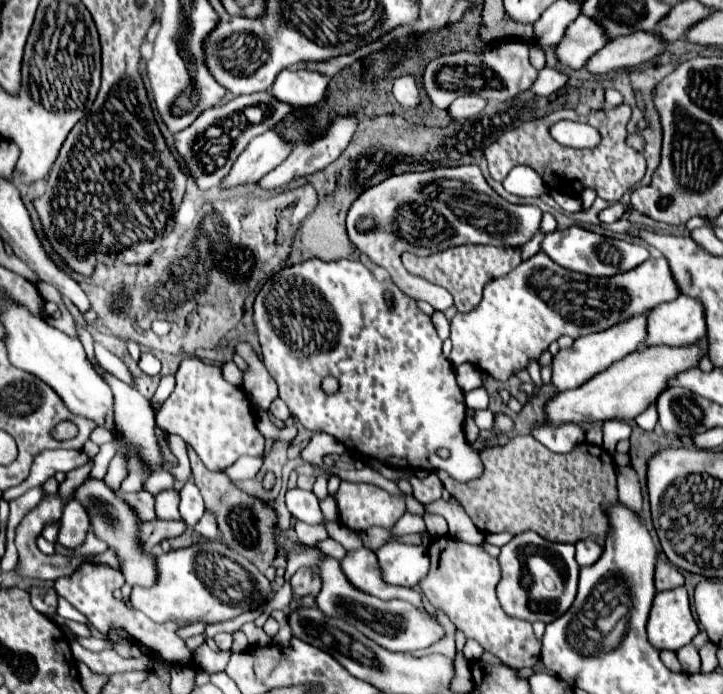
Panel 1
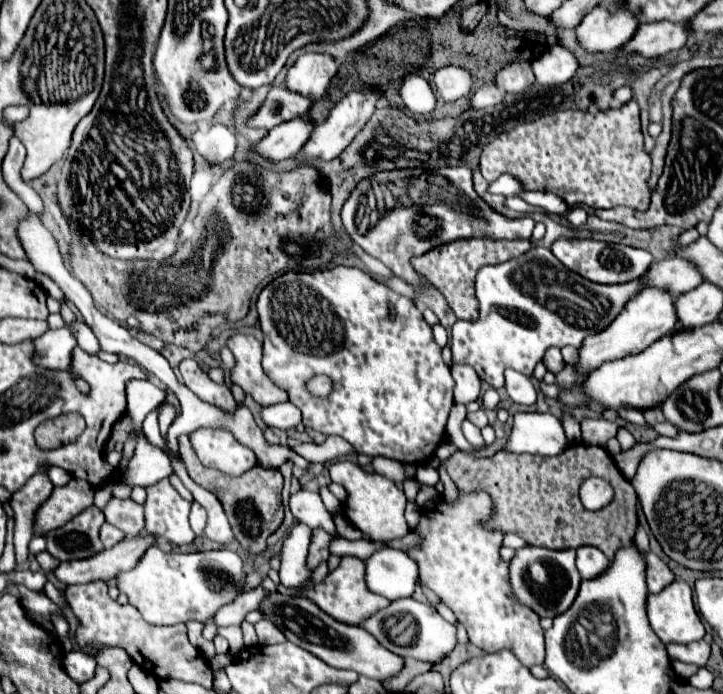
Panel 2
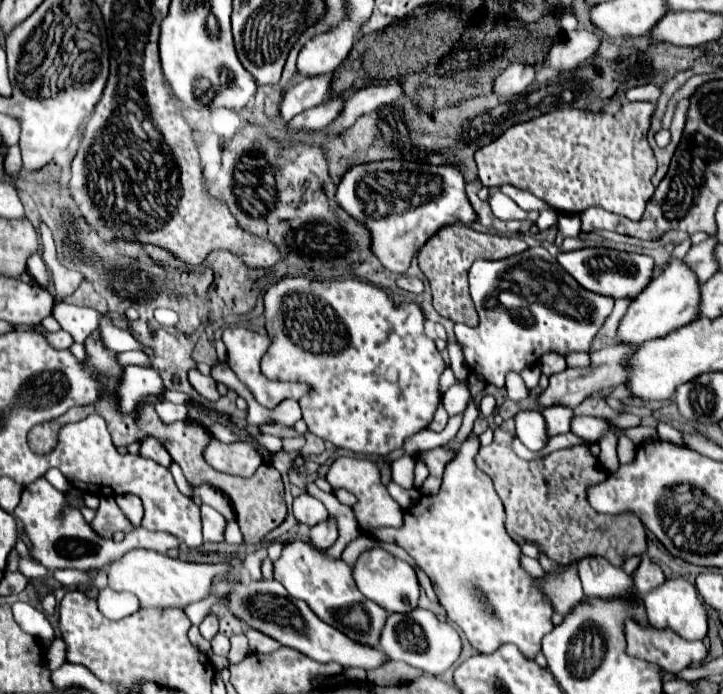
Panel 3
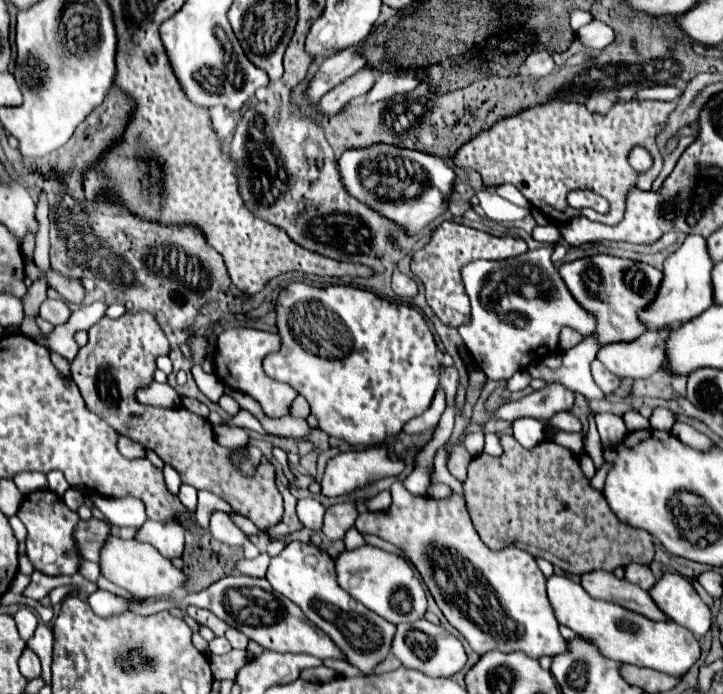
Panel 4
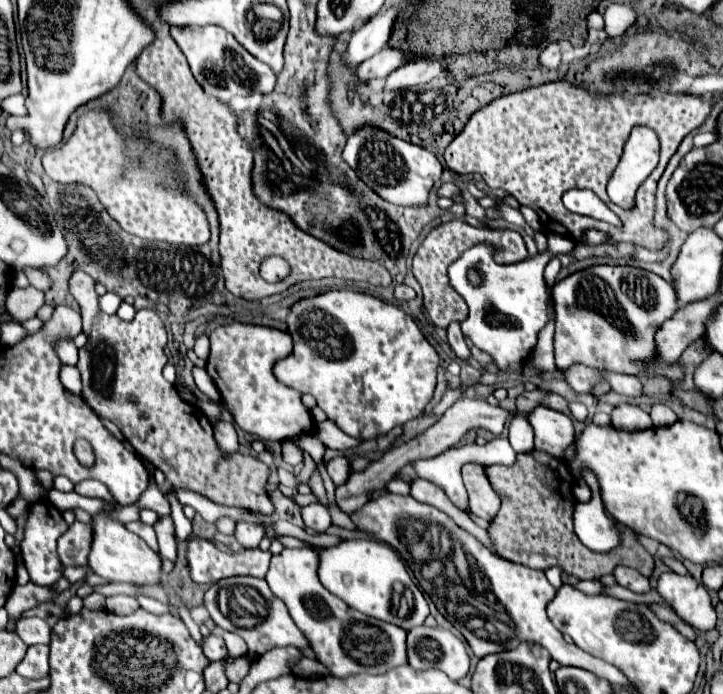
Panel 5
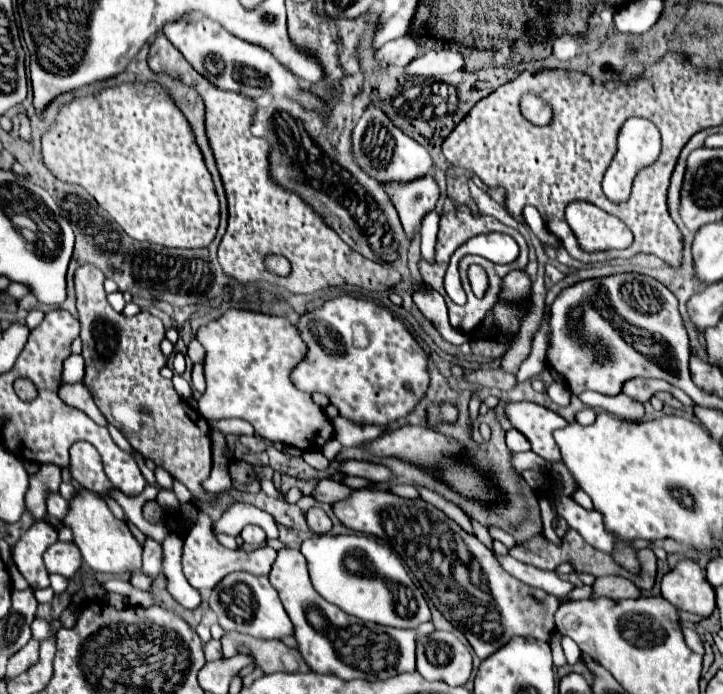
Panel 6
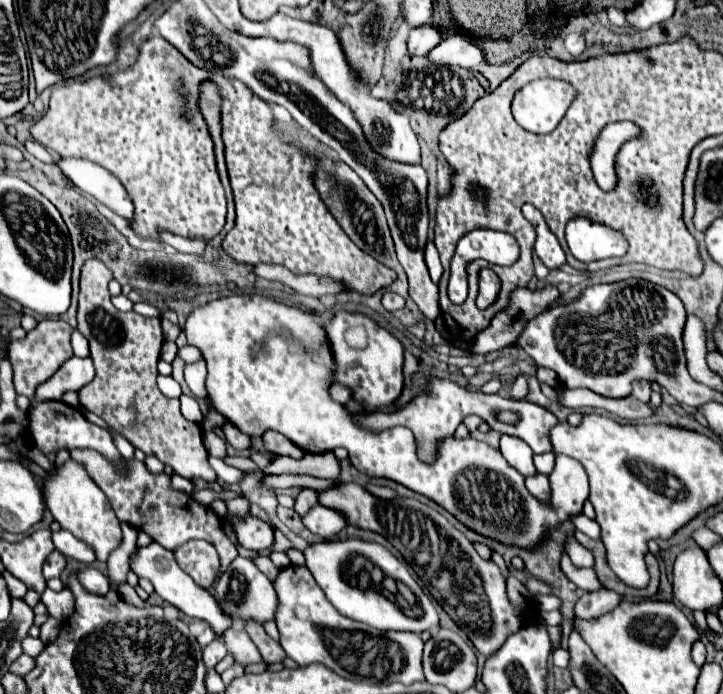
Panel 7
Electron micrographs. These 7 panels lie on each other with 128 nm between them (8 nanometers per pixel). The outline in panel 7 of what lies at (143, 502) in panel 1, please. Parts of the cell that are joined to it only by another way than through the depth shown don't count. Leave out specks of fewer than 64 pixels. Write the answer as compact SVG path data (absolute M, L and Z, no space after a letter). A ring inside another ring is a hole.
M54 550L46 562L44 562L44 578L50 580L50 578L58 578L66 568L66 556L58 550Z

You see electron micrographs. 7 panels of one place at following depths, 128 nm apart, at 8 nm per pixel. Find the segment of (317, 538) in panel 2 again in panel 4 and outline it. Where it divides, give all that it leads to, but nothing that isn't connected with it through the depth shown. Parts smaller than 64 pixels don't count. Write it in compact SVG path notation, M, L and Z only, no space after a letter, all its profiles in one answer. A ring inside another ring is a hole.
M352 502L334 504L334 506L326 508L322 534L328 540L342 540L344 534L354 526L356 516L358 516L358 512L356 512L356 506Z

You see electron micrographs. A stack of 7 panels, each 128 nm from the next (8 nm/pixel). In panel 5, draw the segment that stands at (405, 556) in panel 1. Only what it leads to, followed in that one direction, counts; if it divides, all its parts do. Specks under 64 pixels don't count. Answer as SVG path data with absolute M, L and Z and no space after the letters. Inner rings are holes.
M354 538L320 550L320 582L332 594L340 596L350 608L396 624L404 630L420 626L430 614L424 594L412 582L400 554L378 540Z

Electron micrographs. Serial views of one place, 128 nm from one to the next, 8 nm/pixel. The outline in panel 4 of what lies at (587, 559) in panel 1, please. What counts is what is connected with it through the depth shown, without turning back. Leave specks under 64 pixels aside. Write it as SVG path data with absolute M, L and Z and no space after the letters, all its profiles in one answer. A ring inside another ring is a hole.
M592 570L582 576L582 588L596 600L606 600L612 604L620 604L622 608L636 610L638 614L650 620L668 620L652 602L650 594L640 586L628 582L626 578L618 580L614 572Z

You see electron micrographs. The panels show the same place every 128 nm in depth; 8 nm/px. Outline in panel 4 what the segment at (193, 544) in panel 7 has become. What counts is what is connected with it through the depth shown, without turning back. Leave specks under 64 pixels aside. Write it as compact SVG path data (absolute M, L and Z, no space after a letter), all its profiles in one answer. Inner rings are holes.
M264 552L264 554L260 554L260 556L254 558L254 560L240 560L240 562L236 564L236 570L238 570L240 574L264 578L264 576L266 576L268 562L270 562L270 556Z

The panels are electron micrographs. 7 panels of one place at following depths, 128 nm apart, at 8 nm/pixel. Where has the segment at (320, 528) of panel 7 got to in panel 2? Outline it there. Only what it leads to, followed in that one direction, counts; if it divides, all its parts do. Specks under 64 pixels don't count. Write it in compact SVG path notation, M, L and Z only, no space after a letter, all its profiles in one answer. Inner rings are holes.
M298 490L296 494L290 496L290 510L298 522L308 524L310 528L322 528L332 538L340 538L336 532L334 520L326 510L326 506L322 504L322 498L318 492Z

